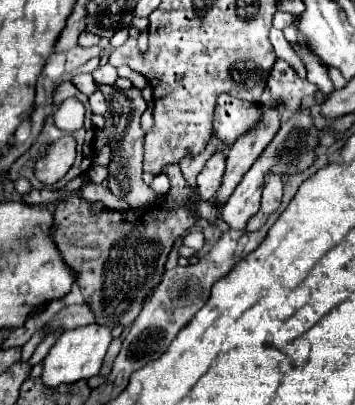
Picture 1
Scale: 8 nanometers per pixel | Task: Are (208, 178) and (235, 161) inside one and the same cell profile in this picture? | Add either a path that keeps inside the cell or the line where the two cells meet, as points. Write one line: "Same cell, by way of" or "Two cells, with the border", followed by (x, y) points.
Two cells, with the border (213, 201), (214, 196), (218, 193), (218, 190), (222, 185), (223, 175), (226, 167), (225, 153)

